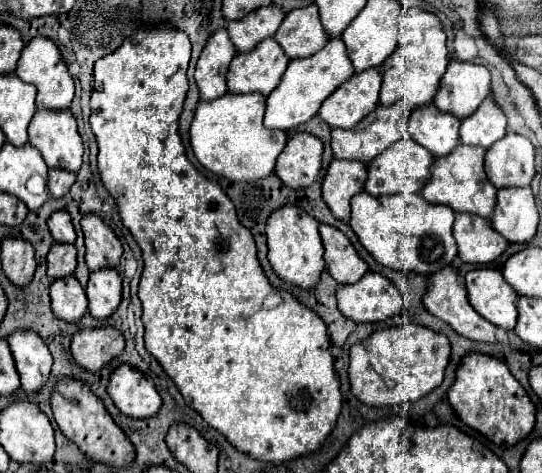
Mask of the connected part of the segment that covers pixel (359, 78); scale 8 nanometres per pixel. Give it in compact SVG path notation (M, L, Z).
M369 70L369 74L355 74L349 82L341 84L341 90L337 90L337 94L333 94L333 98L329 98L329 102L325 102L325 106L321 106L319 118L323 122L327 122L329 128L343 128L343 130L353 128L373 108L377 108L379 90L381 90L381 72L379 70Z

